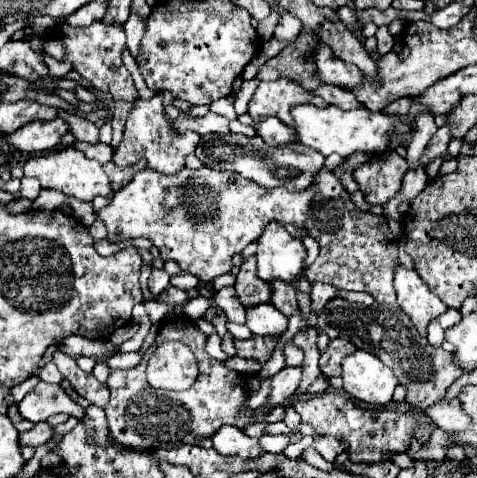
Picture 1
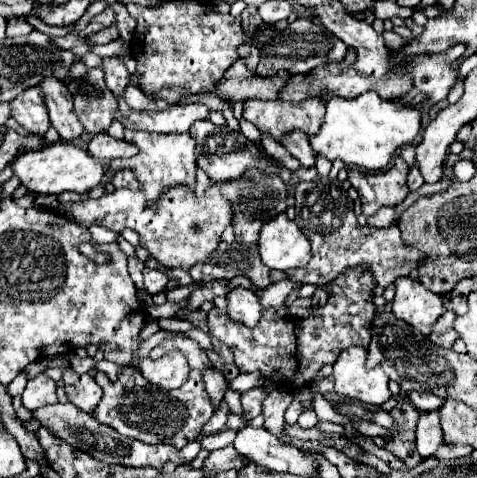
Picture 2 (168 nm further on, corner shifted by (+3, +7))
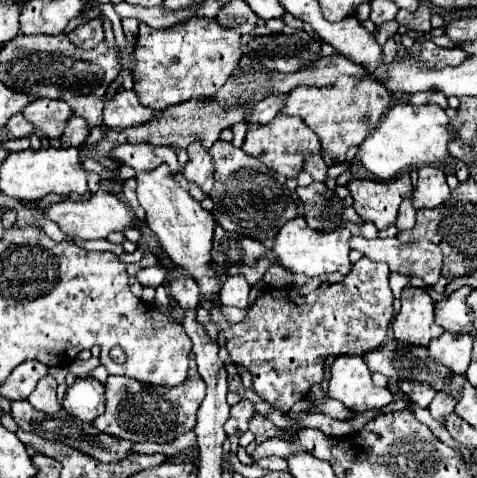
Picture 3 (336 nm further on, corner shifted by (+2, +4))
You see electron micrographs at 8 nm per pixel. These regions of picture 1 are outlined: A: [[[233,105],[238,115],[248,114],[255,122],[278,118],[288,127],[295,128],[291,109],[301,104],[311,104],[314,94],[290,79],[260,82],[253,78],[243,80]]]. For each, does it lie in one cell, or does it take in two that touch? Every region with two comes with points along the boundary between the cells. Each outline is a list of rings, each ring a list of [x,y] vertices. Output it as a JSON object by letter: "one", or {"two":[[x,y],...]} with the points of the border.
{"A":{"two":[[261,82],[247,103],[247,112]]}}

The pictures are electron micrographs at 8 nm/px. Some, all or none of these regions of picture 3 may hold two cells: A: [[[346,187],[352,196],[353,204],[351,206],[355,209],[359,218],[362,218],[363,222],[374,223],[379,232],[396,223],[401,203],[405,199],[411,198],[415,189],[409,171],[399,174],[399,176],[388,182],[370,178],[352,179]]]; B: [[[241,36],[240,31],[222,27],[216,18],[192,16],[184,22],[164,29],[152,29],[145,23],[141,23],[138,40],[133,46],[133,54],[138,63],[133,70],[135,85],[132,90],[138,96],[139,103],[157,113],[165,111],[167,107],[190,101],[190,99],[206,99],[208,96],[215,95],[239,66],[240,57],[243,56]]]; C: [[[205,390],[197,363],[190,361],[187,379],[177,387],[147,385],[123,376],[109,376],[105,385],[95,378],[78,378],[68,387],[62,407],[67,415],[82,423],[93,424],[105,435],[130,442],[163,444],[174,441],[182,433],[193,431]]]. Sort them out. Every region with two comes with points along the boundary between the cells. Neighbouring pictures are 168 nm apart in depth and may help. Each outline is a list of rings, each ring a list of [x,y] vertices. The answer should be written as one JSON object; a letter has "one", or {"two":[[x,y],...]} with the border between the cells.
{"A":"one","B":"one","C":{"two":[[105,385],[104,410],[93,423]]}}

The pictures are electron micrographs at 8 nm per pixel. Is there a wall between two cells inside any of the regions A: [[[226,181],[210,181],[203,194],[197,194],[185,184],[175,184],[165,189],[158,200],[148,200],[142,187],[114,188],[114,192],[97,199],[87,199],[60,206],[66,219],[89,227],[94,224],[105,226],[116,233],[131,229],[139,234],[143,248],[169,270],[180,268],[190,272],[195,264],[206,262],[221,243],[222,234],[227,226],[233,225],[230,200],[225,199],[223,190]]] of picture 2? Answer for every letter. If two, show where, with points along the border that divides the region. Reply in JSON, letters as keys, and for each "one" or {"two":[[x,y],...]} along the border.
{"A":"one"}

